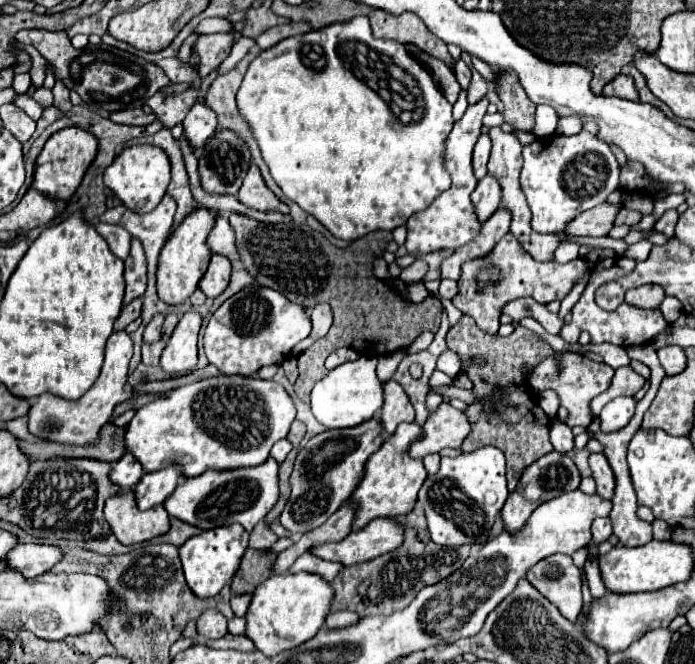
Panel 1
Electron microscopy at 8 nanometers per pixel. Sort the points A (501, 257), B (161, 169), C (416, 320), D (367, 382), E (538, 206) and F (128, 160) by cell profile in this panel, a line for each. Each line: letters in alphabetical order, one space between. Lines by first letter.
A
B F
C
D
E

